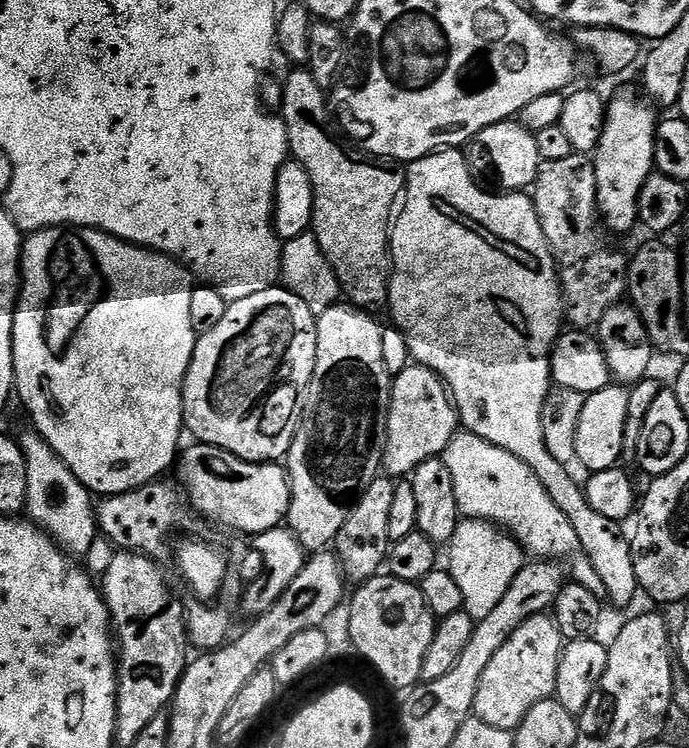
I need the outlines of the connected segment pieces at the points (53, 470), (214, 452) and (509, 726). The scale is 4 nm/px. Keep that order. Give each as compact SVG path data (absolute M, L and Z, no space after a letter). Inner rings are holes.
M29 430L19 441L22 454L26 458L27 515L40 531L48 533L50 539L63 552L67 552L73 558L87 557L90 542L94 542L94 538L98 534L93 493L89 492L86 486L82 486L82 482L78 482L78 478L74 478L70 466L66 466L66 462L62 462L62 458L58 458L58 454L40 437L39 432Z
M192 442L186 448L178 456L179 487L187 503L192 503L192 508L207 521L237 534L249 532L252 538L285 523L290 506L290 482L283 463L243 460L212 444Z
M551 615L535 616L514 634L510 634L510 642L494 654L490 666L482 673L482 682L478 682L478 694L474 694L472 707L475 719L486 722L486 726L498 726L498 730L512 732L530 714L530 706L538 706L538 702L551 700L556 694L558 678L558 658L566 641L560 634L560 627Z

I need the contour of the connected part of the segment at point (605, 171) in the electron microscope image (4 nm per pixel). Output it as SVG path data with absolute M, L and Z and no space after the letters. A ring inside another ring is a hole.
M620 96L608 104L608 118L604 121L604 133L594 153L594 163L596 207L609 229L637 227L640 191L648 177L653 175L656 163L658 119L655 110L647 99L639 100L636 96Z

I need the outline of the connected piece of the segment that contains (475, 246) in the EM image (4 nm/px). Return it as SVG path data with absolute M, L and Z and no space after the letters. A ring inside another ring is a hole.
M441 150L434 152L430 156L423 156L420 160L411 161L406 168L406 187L402 193L402 207L395 217L394 223L390 229L390 264L393 269L405 272L404 277L393 275L388 285L388 303L390 313L396 320L405 320L402 324L402 331L405 336L412 338L408 341L408 350L411 359L417 364L426 366L440 375L444 381L452 398L452 403L456 405L456 415L459 423L467 431L473 432L479 438L486 442L493 443L494 446L501 447L502 450L509 451L516 458L520 458L533 471L549 492L550 498L553 499L554 505L558 506L566 518L570 520L570 525L574 526L574 531L578 534L578 539L582 542L582 550L590 558L590 563L594 566L595 573L602 578L605 586L605 594L609 601L613 600L618 607L624 608L631 602L635 596L638 596L640 583L634 574L634 558L632 557L632 542L622 529L621 521L602 518L602 514L594 514L584 497L584 489L579 483L572 481L572 476L567 467L556 461L546 450L544 442L544 407L548 401L548 393L554 387L552 379L552 350L557 340L562 335L562 329L566 324L566 313L564 311L564 293L560 287L560 273L556 266L556 260L552 257L550 246L546 242L546 234L542 234L542 222L538 222L536 206L532 203L531 195L523 191L499 194L500 196L491 196L488 192L483 192L476 185L473 169L470 167L470 161L463 151L460 150ZM440 320L440 340L415 340L415 336L424 336L428 332L431 324L436 324Z

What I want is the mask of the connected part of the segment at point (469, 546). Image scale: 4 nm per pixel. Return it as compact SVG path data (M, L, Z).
M461 519L446 552L446 570L452 575L454 582L458 582L458 590L464 603L463 611L471 614L476 621L486 618L486 614L491 614L494 606L502 602L506 590L510 590L510 582L518 578L526 563L526 553L519 541L503 527L487 520Z

